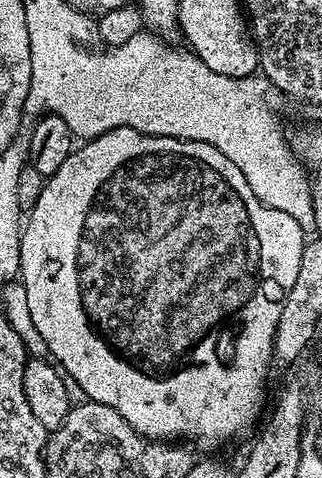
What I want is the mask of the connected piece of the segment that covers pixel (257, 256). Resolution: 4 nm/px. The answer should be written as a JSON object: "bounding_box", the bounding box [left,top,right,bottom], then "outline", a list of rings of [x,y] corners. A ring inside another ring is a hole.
{"bounding_box":[18,128,306,444],"outline":[[[115,128],[81,145],[81,148],[79,145],[70,154],[70,158],[66,158],[66,162],[62,162],[62,166],[58,166],[53,176],[45,179],[42,194],[38,194],[38,202],[34,202],[34,206],[27,213],[20,233],[20,275],[18,278],[26,286],[26,303],[30,306],[30,318],[34,318],[34,326],[38,326],[38,334],[42,334],[46,342],[49,357],[82,386],[89,401],[105,403],[106,406],[113,407],[138,434],[150,440],[172,442],[177,438],[182,438],[178,436],[193,436],[200,444],[220,444],[223,440],[238,435],[243,428],[248,428],[255,422],[256,415],[259,414],[260,407],[264,404],[264,383],[268,380],[268,367],[273,367],[274,364],[272,347],[276,345],[278,318],[282,318],[282,306],[286,302],[286,294],[290,294],[290,286],[294,286],[294,278],[298,278],[298,266],[302,263],[302,250],[306,243],[306,229],[298,226],[298,222],[290,218],[290,214],[282,210],[274,210],[261,202],[258,194],[250,190],[250,182],[246,182],[246,174],[242,174],[242,170],[238,170],[238,166],[234,166],[234,162],[230,162],[230,158],[226,158],[222,150],[206,142],[179,140],[169,136],[148,136],[145,132],[139,132],[133,128]]]}

